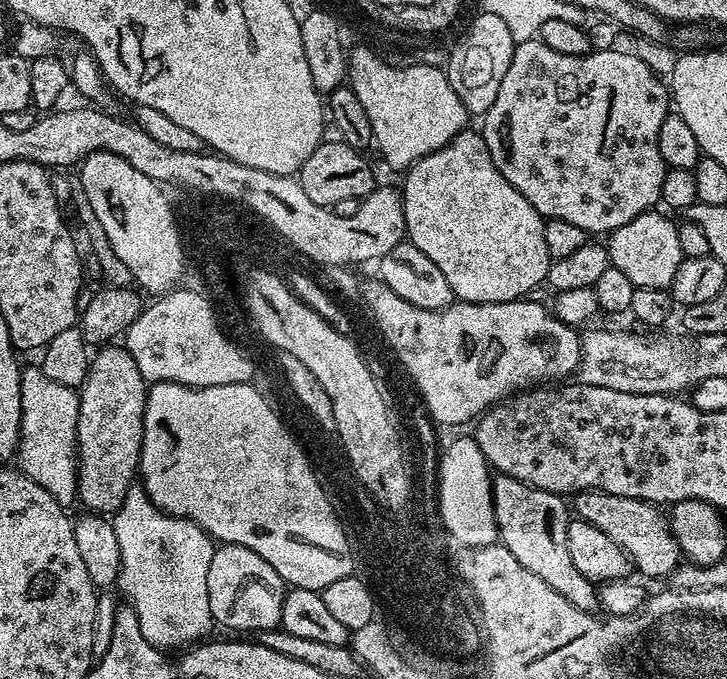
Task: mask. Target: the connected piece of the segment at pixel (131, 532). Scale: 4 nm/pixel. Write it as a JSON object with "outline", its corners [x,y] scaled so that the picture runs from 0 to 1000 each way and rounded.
{"outline":[[[197,722],[188,723],[186,730],[182,773],[176,778],[176,789],[173,784],[173,804],[165,809],[165,854],[171,860],[172,875],[176,876],[175,888],[187,903],[195,940],[202,948],[221,957],[248,954],[252,948],[268,950],[279,944],[285,938],[281,935],[294,925],[289,904],[289,875],[283,875],[283,844],[289,839],[289,822],[294,822],[298,803],[267,767],[237,760],[212,745],[209,735]]]}

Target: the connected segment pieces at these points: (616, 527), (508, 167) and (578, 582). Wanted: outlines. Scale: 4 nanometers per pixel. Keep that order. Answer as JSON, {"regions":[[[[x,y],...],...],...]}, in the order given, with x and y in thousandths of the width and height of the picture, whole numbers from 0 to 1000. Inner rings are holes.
{"regions":[[[[818,722],[791,726],[790,736],[792,736],[792,748],[790,742],[791,758],[796,764],[814,772],[823,781],[828,781],[828,786],[834,786],[834,792],[839,792],[839,798],[845,798],[862,816],[864,823],[869,828],[871,838],[876,844],[880,841],[886,848],[913,848],[913,851],[919,851],[938,831],[938,814],[930,806],[930,797],[924,794],[920,773],[916,770],[915,756],[912,760],[908,756],[912,753],[904,744],[894,742],[890,736],[856,733],[854,730]]],[[[733,56],[711,65],[685,144],[663,174],[663,199],[691,262],[743,318],[801,333],[810,345],[840,345],[850,333],[861,333],[867,321],[898,311],[909,299],[916,243],[911,221],[905,221],[905,191],[920,169],[920,125],[902,113],[883,84],[824,74],[803,82],[768,80],[768,74],[757,74],[741,56]]],[[[684,700],[677,708],[686,800],[693,801],[696,810],[702,810],[702,816],[707,816],[707,822],[713,822],[713,828],[729,839],[729,845],[746,851],[757,869],[768,869],[768,875],[773,875],[784,892],[795,892],[795,898],[802,901],[818,903],[825,895],[821,862],[791,837],[779,804],[784,748],[776,744],[776,736],[772,726],[752,725],[700,701]]]]}

